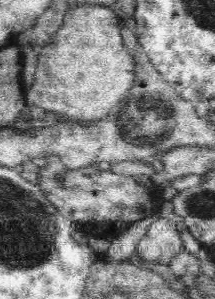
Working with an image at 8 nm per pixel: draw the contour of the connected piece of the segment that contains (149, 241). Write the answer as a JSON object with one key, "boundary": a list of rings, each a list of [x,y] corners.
{"boundary":[[[157,218],[137,243],[136,253],[142,260],[169,265],[184,249],[181,239],[180,232],[169,219]]]}

